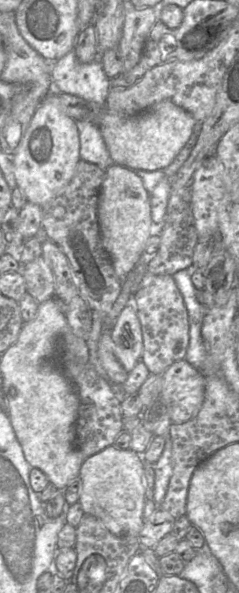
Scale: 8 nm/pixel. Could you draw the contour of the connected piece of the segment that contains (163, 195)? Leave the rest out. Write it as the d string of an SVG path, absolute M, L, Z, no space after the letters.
M163 170L133 171L142 179L144 187L150 195L152 221L154 223L163 222L171 192L170 178Z

